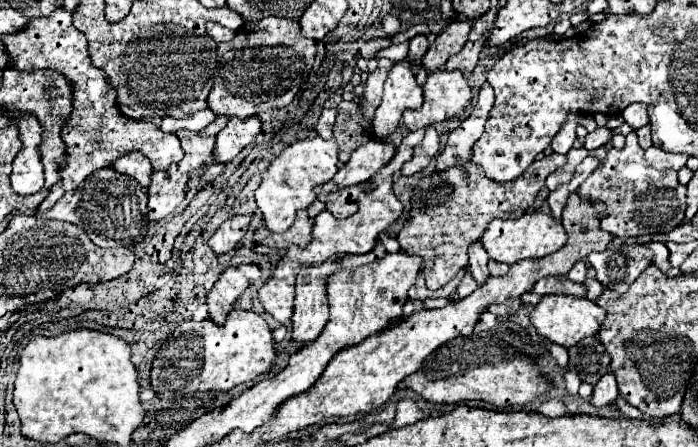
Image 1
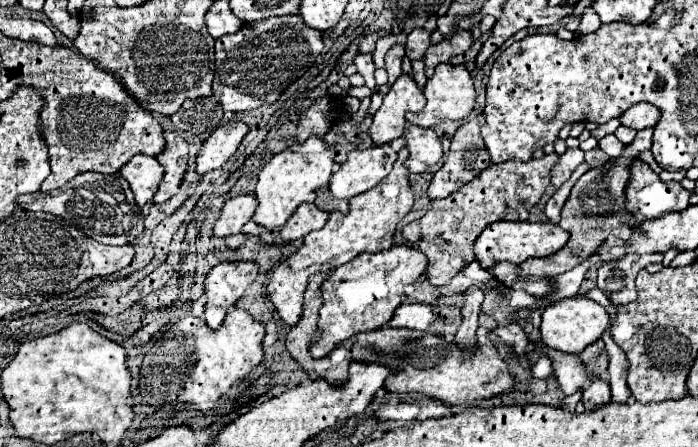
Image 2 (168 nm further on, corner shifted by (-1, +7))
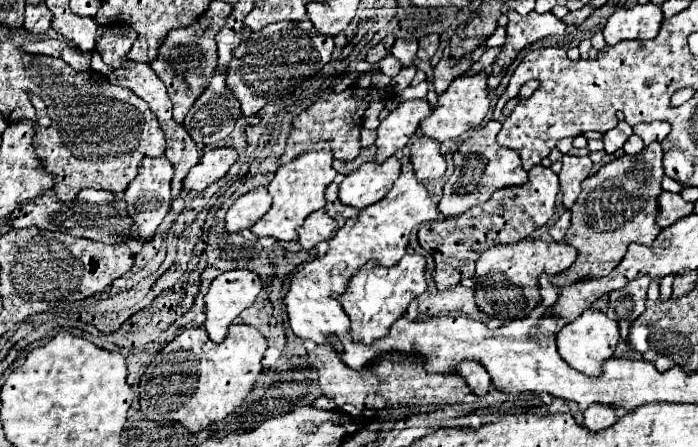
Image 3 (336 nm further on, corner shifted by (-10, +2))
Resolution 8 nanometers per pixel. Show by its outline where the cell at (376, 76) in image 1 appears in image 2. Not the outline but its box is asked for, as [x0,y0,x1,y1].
[385,44,405,84]

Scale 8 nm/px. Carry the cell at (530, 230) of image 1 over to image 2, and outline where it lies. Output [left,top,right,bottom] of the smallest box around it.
[475,222,569,270]

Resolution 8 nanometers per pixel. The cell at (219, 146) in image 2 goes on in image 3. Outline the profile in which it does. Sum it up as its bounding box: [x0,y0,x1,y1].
[184,147,238,191]

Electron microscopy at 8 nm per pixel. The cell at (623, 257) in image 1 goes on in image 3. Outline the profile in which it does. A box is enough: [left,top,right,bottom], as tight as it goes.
[606,277,650,339]

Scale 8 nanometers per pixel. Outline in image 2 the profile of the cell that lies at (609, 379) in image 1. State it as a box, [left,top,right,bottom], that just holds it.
[581,380,611,410]

